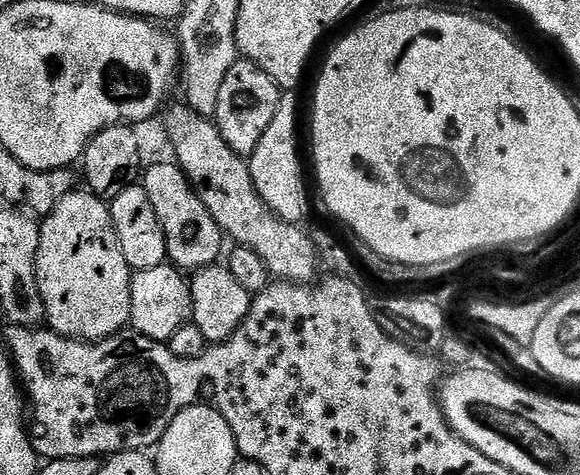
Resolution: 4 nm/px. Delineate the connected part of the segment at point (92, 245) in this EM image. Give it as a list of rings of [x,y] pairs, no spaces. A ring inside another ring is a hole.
[[[87,191],[67,193],[40,221],[36,256],[38,291],[42,295],[47,328],[77,341],[101,341],[121,332],[131,322],[130,287],[134,270],[126,263],[114,231],[109,202]]]

